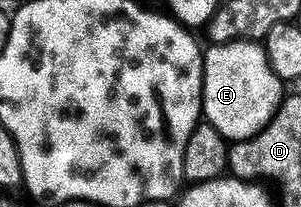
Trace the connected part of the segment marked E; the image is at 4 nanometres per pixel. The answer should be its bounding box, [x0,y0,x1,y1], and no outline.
[202,39,284,141]

